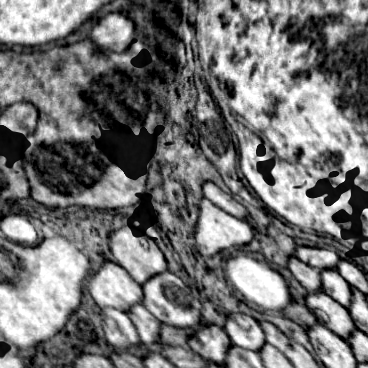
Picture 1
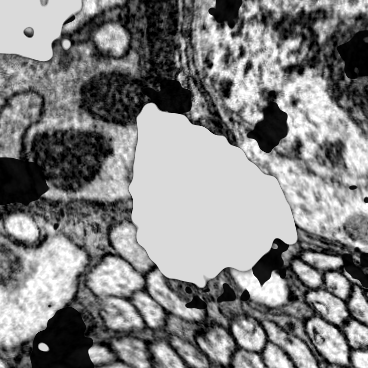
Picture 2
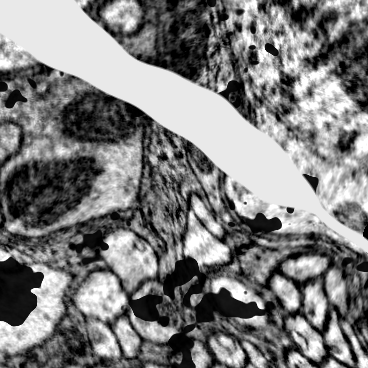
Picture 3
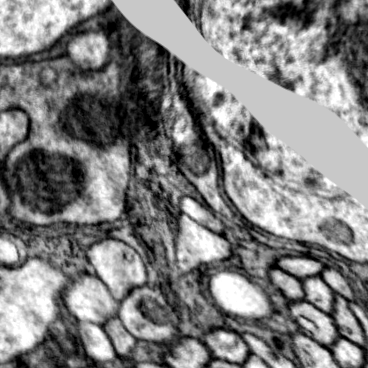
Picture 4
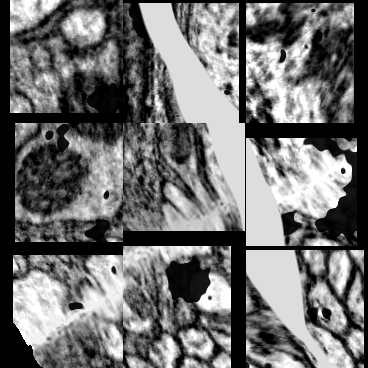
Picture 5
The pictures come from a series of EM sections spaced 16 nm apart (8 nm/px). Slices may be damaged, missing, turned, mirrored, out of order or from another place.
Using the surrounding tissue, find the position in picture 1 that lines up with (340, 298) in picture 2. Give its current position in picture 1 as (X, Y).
(340, 303)

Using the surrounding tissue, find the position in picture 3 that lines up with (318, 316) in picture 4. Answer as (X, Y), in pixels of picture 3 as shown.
(308, 331)

